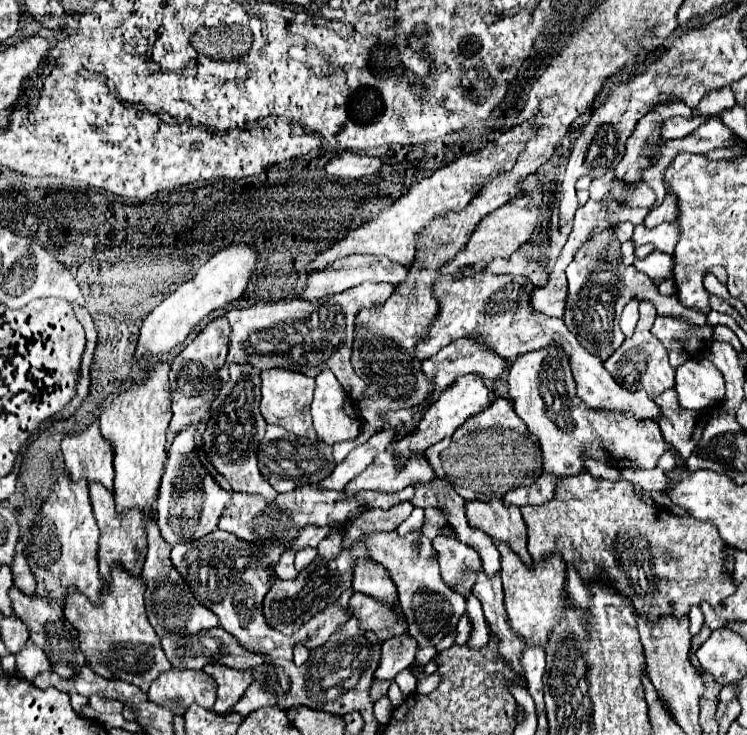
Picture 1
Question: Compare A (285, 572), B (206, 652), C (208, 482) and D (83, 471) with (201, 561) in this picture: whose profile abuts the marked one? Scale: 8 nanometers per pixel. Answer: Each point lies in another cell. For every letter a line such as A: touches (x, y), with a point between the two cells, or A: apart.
A: touches (280, 557)
B: touches (241, 644)
C: touches (195, 540)
D: apart

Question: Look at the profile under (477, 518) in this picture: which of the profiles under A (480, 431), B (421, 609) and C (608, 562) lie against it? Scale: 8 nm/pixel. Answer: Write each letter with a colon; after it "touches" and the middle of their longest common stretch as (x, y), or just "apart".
A: touches (485, 501)
B: apart
C: touches (527, 535)

